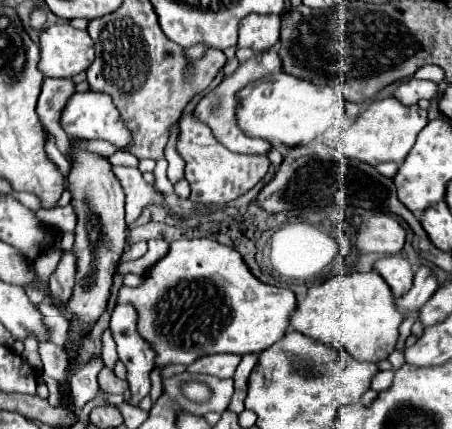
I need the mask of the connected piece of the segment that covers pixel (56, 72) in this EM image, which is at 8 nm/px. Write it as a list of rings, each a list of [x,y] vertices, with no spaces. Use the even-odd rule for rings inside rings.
[[[52,25],[40,33],[40,63],[38,69],[44,77],[74,77],[86,71],[94,61],[94,41],[88,31],[74,29],[72,25]]]

